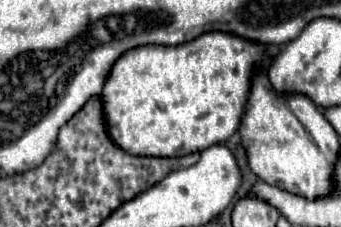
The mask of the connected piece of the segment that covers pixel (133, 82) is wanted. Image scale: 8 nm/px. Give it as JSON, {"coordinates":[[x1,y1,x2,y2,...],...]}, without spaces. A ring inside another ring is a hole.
{"coordinates":[[206,32,180,46,138,46,138,48,126,50,114,62,114,68,110,70,110,76,106,78,106,84,100,92,102,100,106,100,106,128,110,128,110,136,114,136,114,140,118,140,118,144,122,144,126,152,134,152,134,156,186,156,186,152,196,152,196,150,202,152,218,142,228,140,238,130,242,114,244,114,244,106,248,100,248,92,250,92,252,72,256,66,264,64,264,58,266,58,266,48,262,44,254,44,234,34,224,34,224,32]]}

